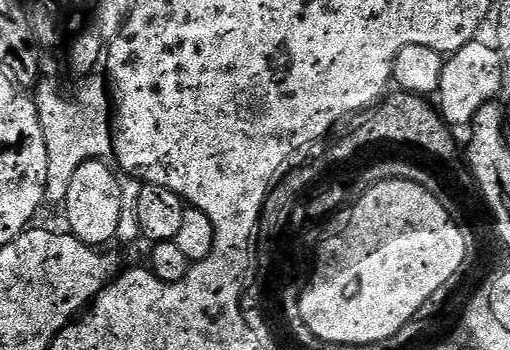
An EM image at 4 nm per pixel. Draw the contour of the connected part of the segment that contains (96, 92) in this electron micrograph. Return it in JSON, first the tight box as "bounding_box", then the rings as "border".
{"bounding_box":[34,76,113,204],"border":[[[89,76],[88,81],[76,93],[73,101],[56,94],[56,85],[47,79],[36,82],[34,100],[42,127],[42,139],[46,139],[46,167],[48,168],[47,204],[63,204],[70,182],[78,167],[87,161],[102,161],[113,156],[112,122],[110,120],[110,94],[105,82]]]}

